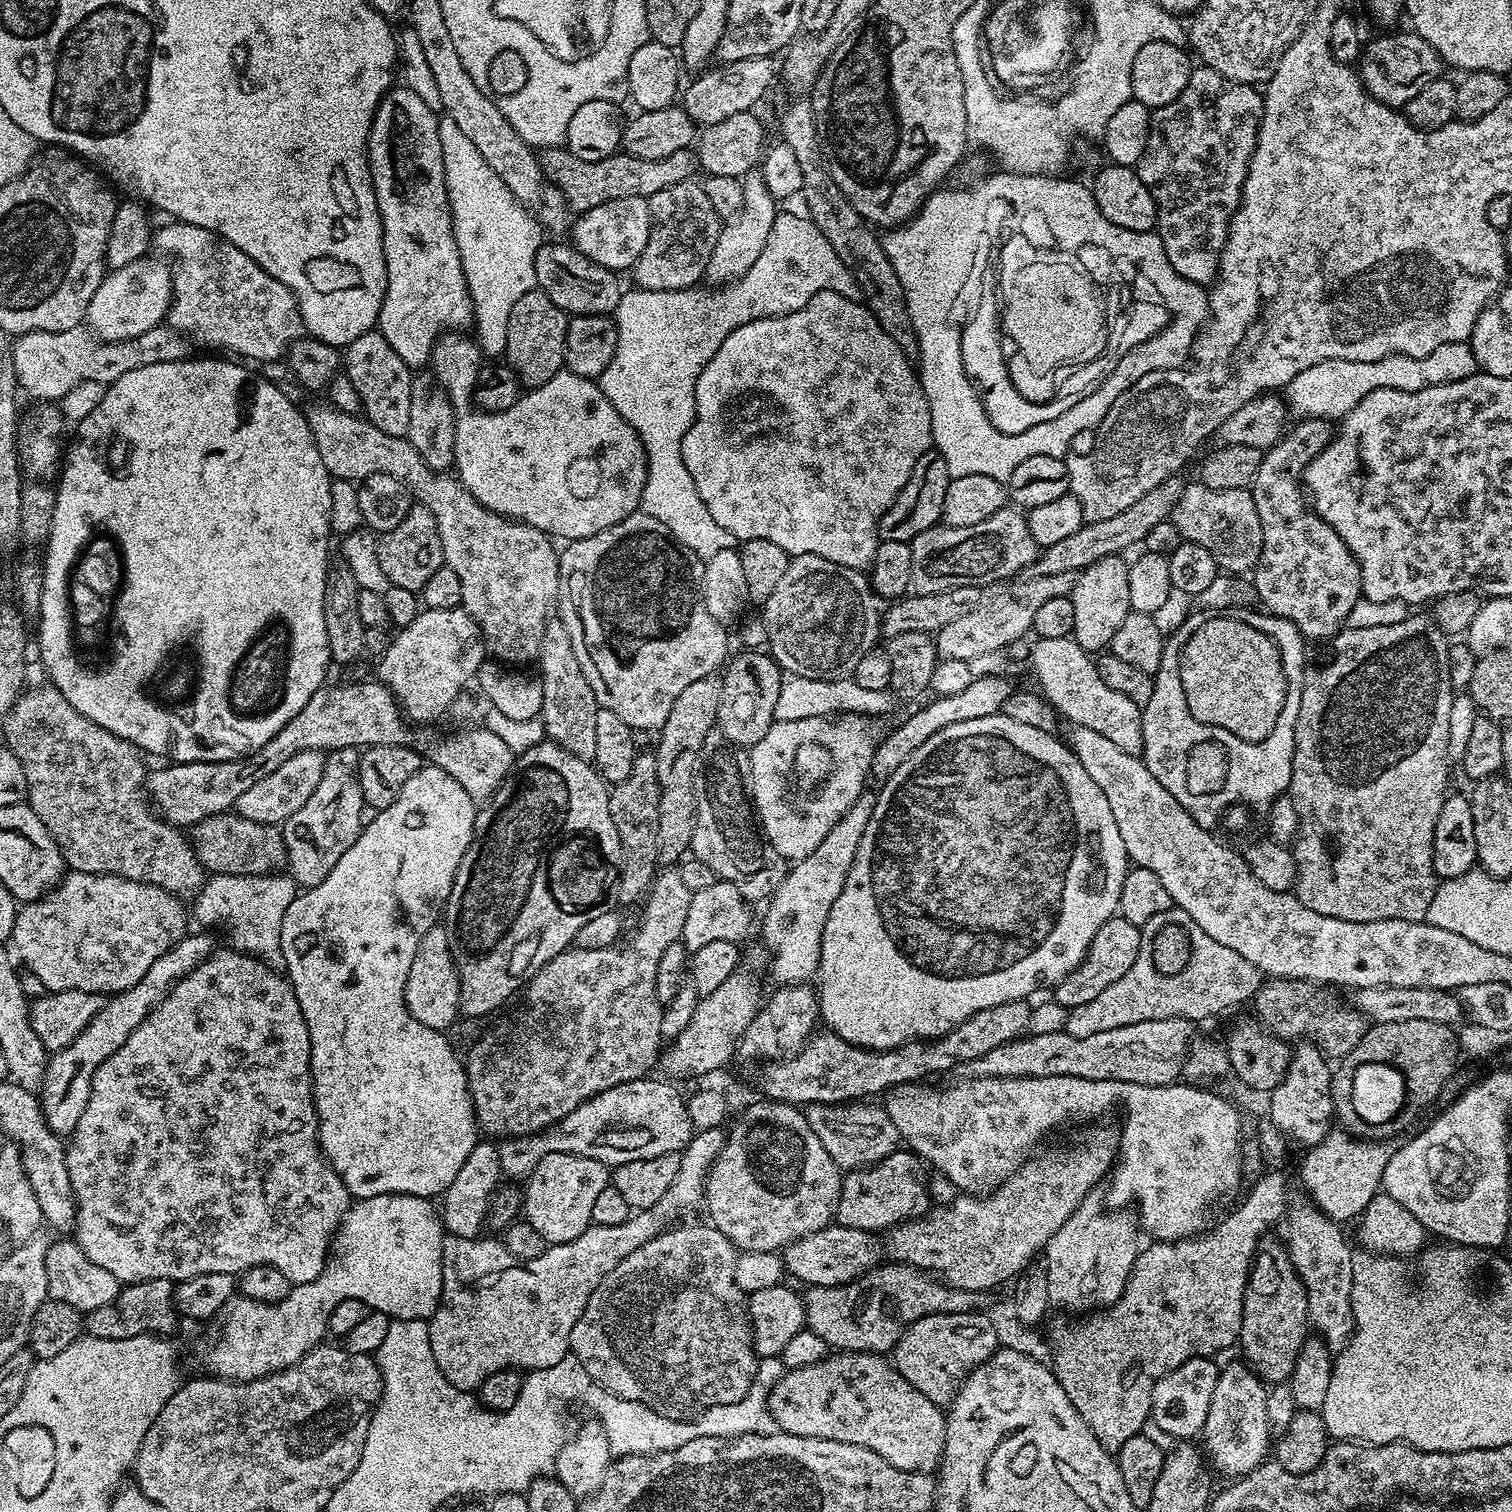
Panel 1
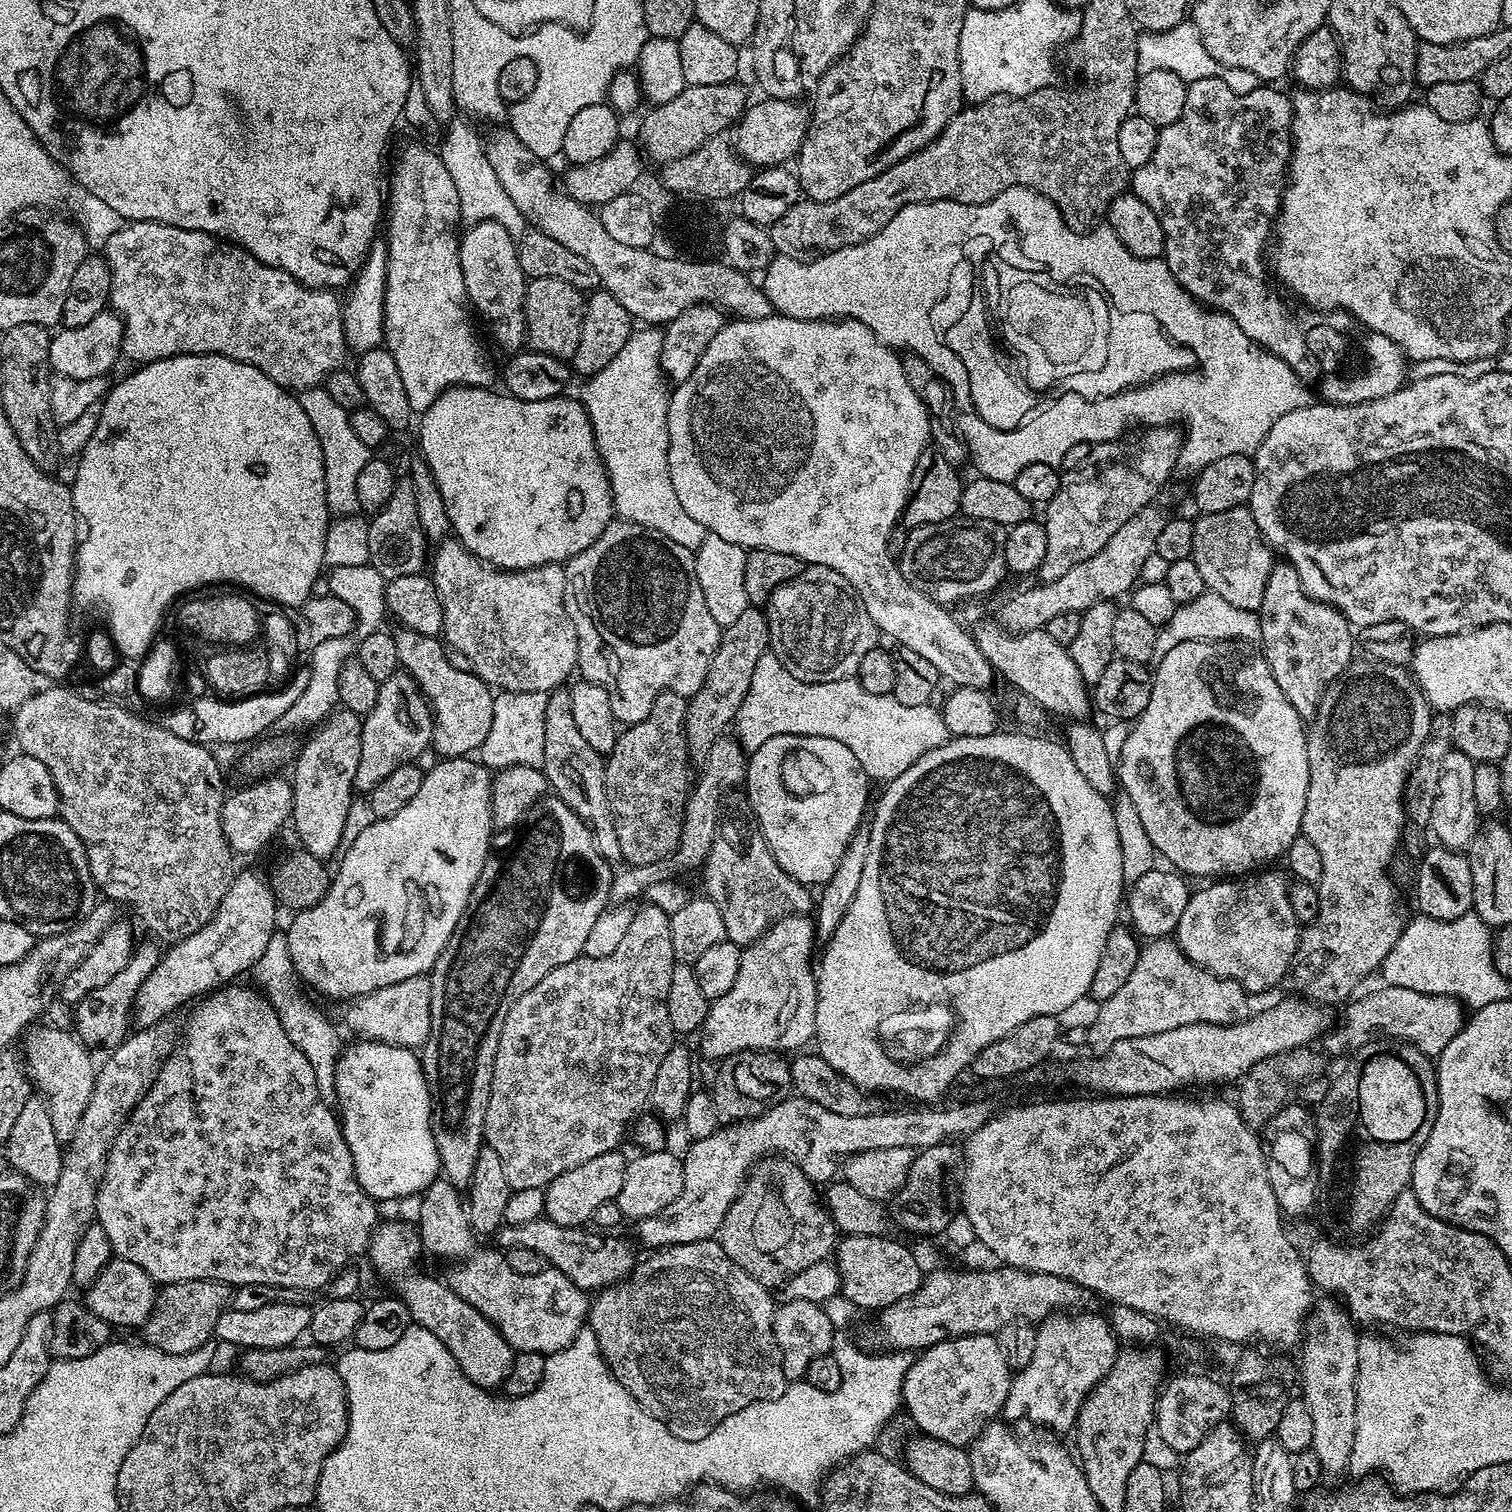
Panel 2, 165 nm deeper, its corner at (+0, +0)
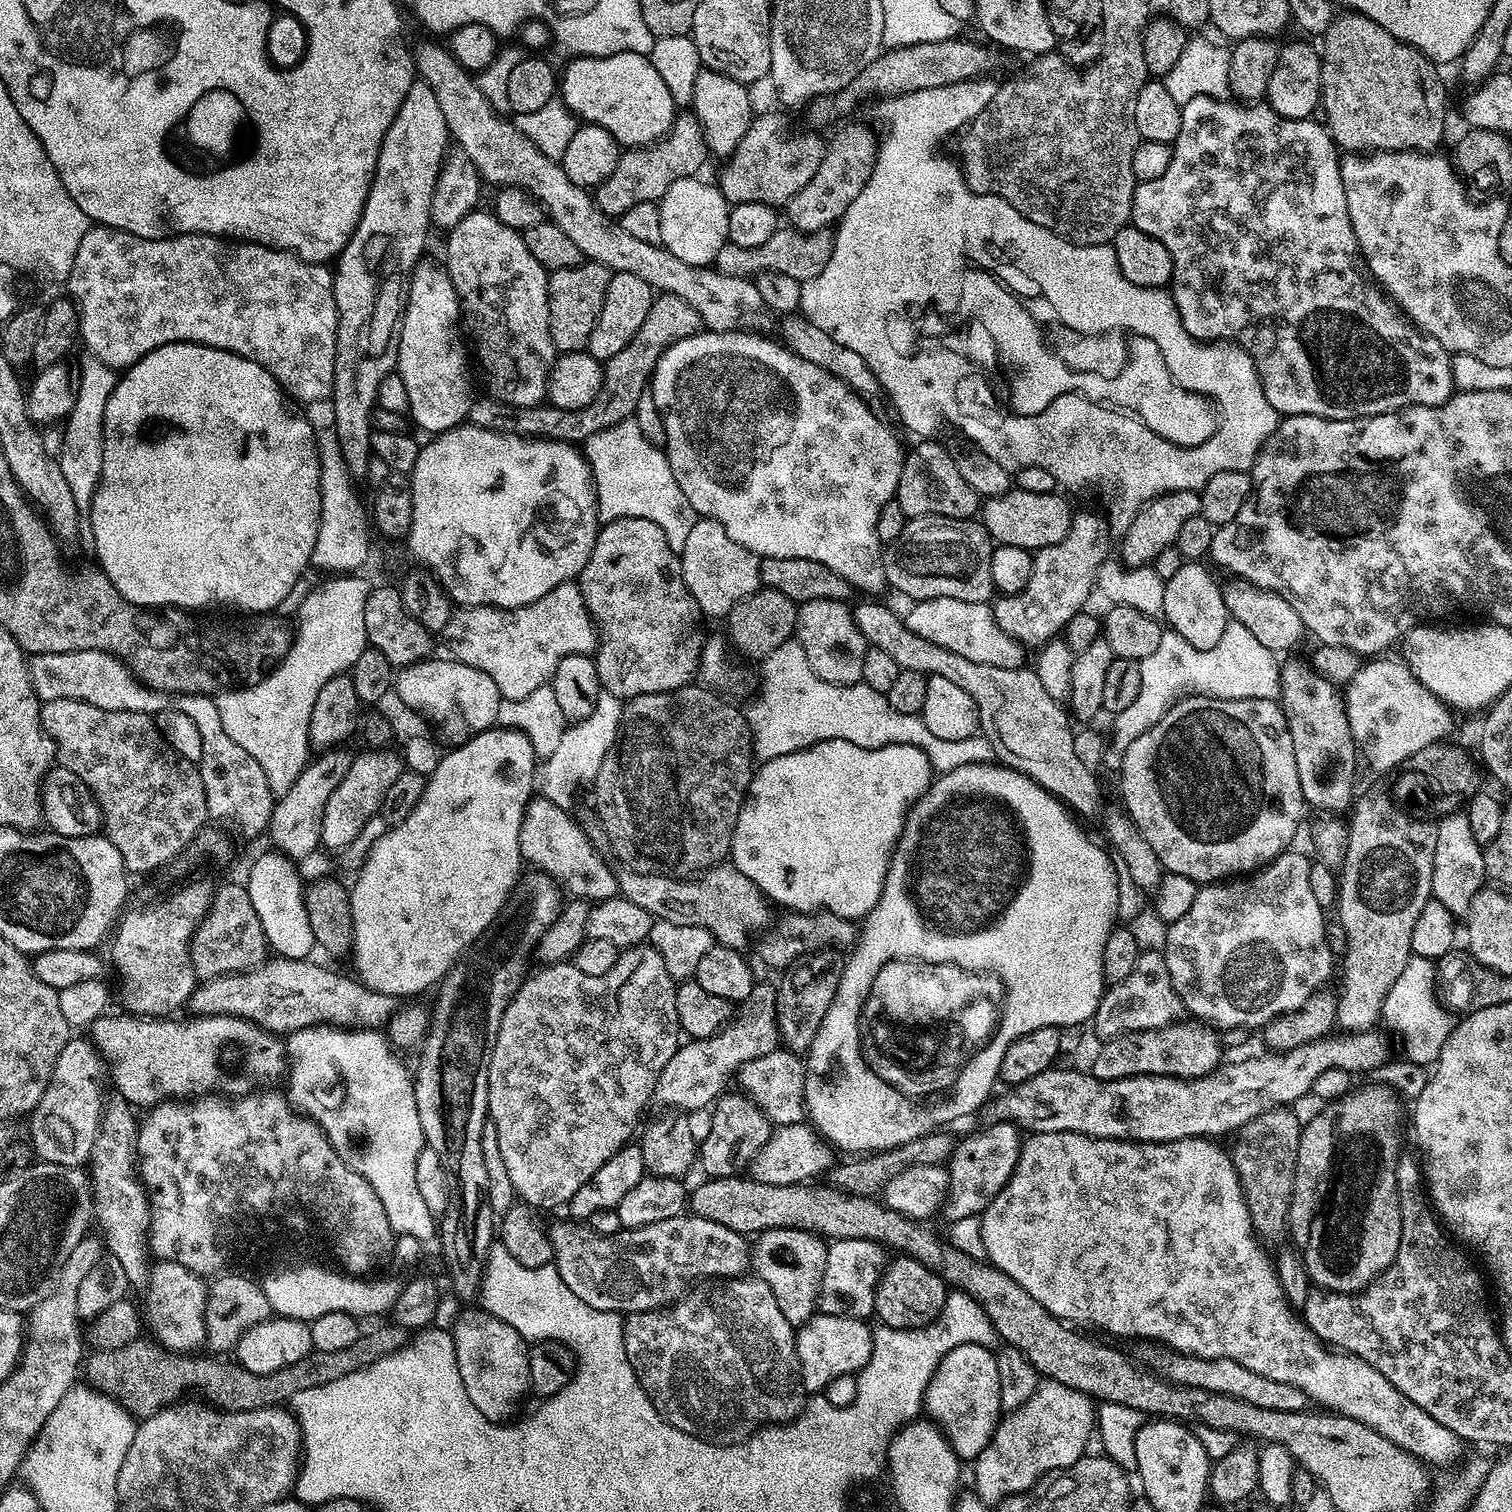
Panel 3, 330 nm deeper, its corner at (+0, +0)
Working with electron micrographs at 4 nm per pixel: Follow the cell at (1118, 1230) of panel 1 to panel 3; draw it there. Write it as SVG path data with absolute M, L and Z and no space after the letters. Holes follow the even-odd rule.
M1047 1378L1041 1379L1036 1388L1036 1392L1031 1394L1029 1400L1017 1409L1009 1411L1007 1415L1001 1419L1000 1423L996 1425L996 1432L992 1436L992 1443L986 1446L986 1450L982 1450L982 1454L976 1457L974 1467L976 1467L976 1484L974 1484L974 1491L976 1491L982 1498L982 1502L986 1502L989 1506L995 1506L1001 1500L1005 1500L1007 1496L1013 1496L1019 1492L1028 1492L1034 1485L1041 1480L1043 1476L1047 1476L1049 1472L1059 1472L1061 1468L1071 1468L1074 1462L1078 1462L1081 1456L1085 1455L1088 1444L1088 1439L1093 1439L1094 1429L1098 1424L1098 1408L1091 1396L1087 1396L1084 1392L1074 1390L1070 1386L1062 1386L1062 1382L1057 1380L1049 1380Z

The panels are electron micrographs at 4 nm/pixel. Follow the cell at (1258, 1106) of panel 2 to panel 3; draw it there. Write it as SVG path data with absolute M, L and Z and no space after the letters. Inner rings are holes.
M1291 1107L1271 1108L1256 1118L1250 1118L1235 1133L1230 1155L1232 1164L1236 1168L1236 1173L1240 1176L1240 1185L1244 1190L1244 1197L1248 1202L1252 1227L1256 1229L1261 1237L1276 1236L1280 1231L1285 1231L1288 1223L1288 1207L1292 1201L1292 1191L1294 1190L1294 1170L1298 1162L1298 1142L1302 1131L1302 1120L1292 1113Z

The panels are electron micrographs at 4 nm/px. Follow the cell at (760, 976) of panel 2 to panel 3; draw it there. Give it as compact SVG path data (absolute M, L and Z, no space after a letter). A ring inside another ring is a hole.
M753 983L750 995L742 1001L730 1022L725 1024L719 1032L715 1032L713 1036L705 1040L689 1039L687 1042L681 1043L680 1047L676 1049L674 1058L670 1058L670 1062L666 1062L666 1066L662 1069L662 1074L656 1083L655 1099L661 1100L664 1106L672 1110L707 1108L720 1099L722 1093L729 1087L728 1079L731 1076L733 1079L744 1064L754 1062L754 1058L762 1058L762 1054L777 1051L778 1045L781 1043L780 1027L776 1024L777 989L775 983Z

